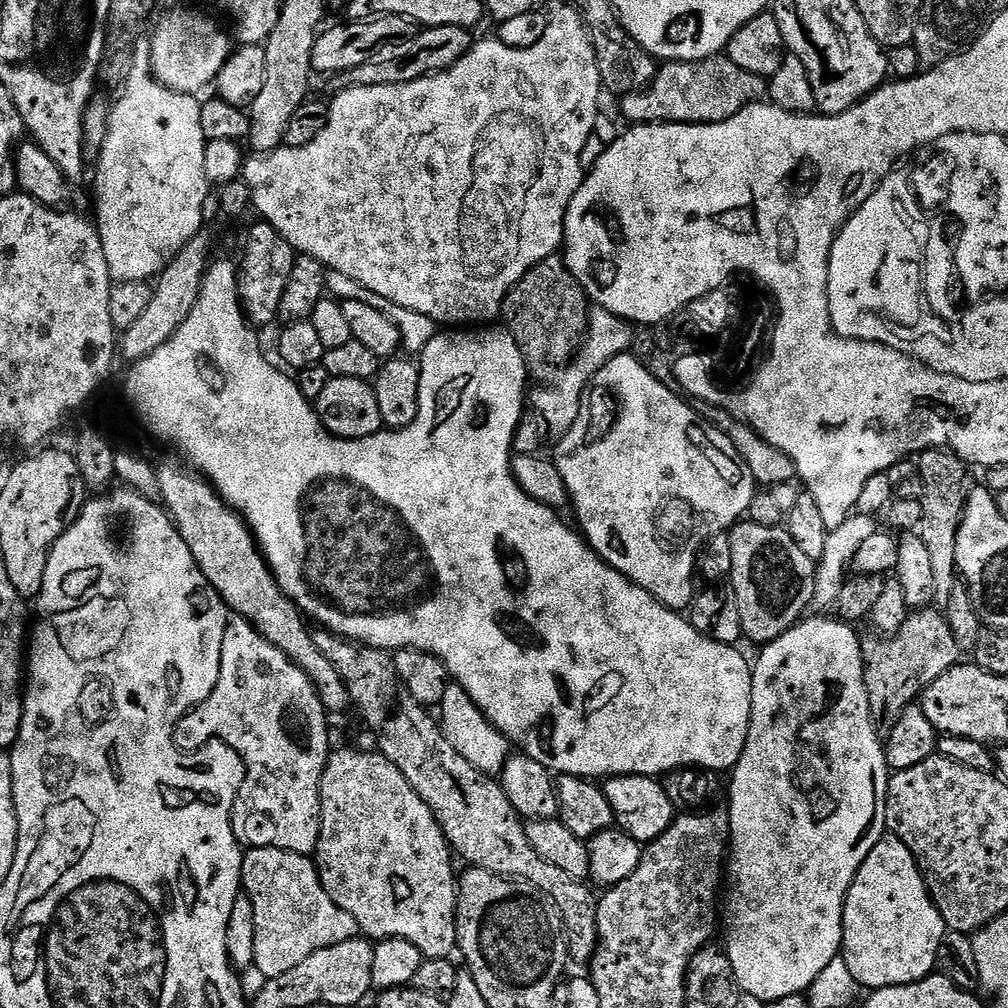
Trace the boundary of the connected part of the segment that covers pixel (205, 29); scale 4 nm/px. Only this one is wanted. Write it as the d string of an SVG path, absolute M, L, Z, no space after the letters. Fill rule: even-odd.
M176 8L160 20L150 39L152 74L159 84L175 92L200 94L204 87L215 85L216 76L234 51L234 40L212 16L192 8Z

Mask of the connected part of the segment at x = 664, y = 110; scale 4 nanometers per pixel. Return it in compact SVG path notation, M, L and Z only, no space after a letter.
M726 54L707 56L704 60L677 60L668 62L657 71L652 83L642 92L629 92L623 97L620 112L626 119L638 124L717 124L726 122L726 118L734 118L746 106L759 104L768 95L768 82L765 77L750 74L750 70L742 70L742 66L734 66L734 62Z

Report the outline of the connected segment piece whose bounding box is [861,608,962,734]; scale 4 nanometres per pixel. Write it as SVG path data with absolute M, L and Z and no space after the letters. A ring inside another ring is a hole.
M917 609L909 613L907 620L903 622L902 629L896 632L893 637L874 637L861 643L864 651L864 681L866 682L866 694L872 711L872 721L876 723L876 730L881 734L887 734L894 730L902 710L913 707L924 694L924 689L934 682L934 678L942 678L946 670L961 663L962 653L952 636L947 617L937 609Z

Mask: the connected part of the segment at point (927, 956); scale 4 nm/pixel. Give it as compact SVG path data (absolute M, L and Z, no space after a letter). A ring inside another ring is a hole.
M885 834L866 854L844 899L842 959L861 989L902 987L933 975L946 929L932 901L914 854L901 840Z

